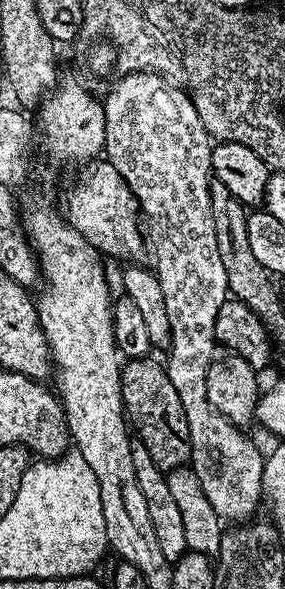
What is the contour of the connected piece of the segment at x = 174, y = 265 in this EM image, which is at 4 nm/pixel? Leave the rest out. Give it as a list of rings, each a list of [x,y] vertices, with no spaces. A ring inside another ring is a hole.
[[[146,70],[123,74],[120,79],[122,80],[104,95],[104,155],[130,186],[141,214],[147,215],[145,230],[148,232],[148,255],[150,259],[154,258],[152,270],[160,283],[160,293],[164,295],[164,309],[168,315],[168,350],[165,352],[167,355],[166,359],[164,358],[164,366],[168,373],[168,381],[172,381],[172,386],[176,388],[180,397],[180,405],[184,405],[184,417],[188,417],[189,466],[200,479],[204,497],[208,497],[208,505],[216,509],[218,518],[230,525],[242,525],[255,518],[254,510],[257,509],[258,502],[263,502],[262,478],[266,460],[264,451],[252,440],[246,439],[245,433],[242,432],[245,430],[224,418],[208,401],[206,378],[210,360],[216,354],[216,313],[220,313],[220,305],[226,303],[230,290],[224,261],[220,261],[216,225],[212,221],[212,140],[204,129],[204,121],[200,121],[200,113],[196,113],[189,94],[181,86],[173,87],[166,80],[169,78],[165,74]]]

